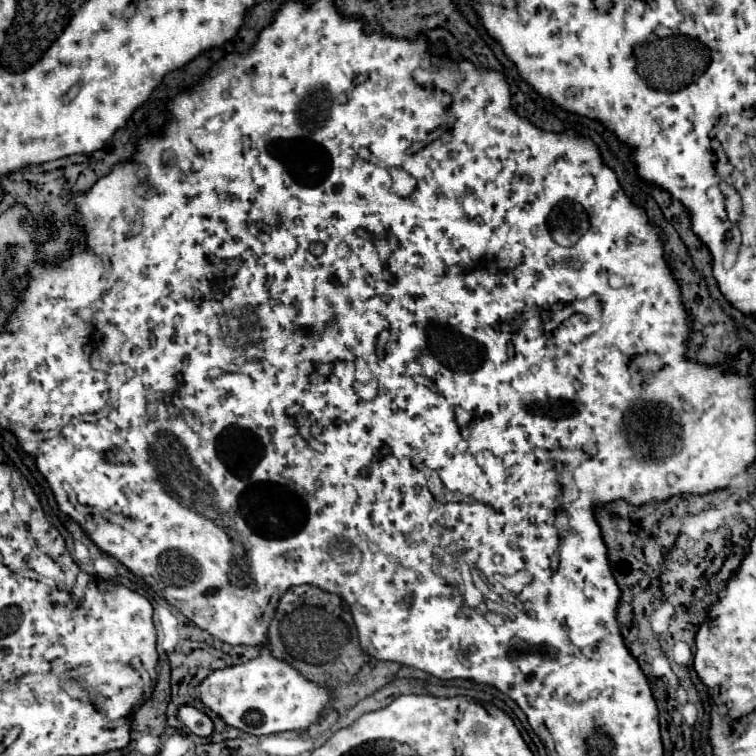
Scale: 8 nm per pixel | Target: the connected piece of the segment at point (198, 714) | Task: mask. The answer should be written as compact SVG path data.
M183 705L179 709L179 721L193 733L199 737L209 737L213 735L213 721L197 707L193 705Z

